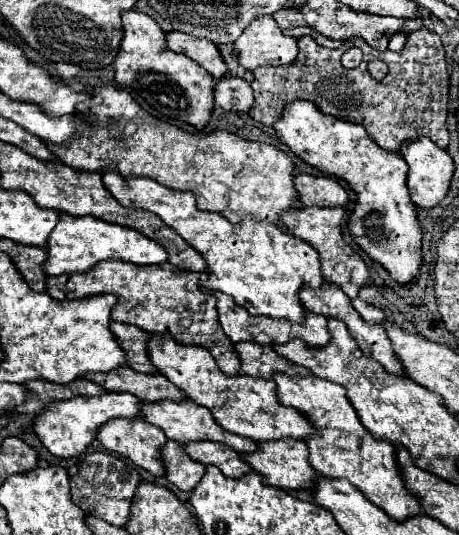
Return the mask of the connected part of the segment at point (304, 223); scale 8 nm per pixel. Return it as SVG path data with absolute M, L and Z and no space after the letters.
M297 208L295 212L283 214L283 226L297 238L311 244L319 256L321 256L321 274L325 282L335 282L343 292L347 292L349 298L355 298L359 288L367 284L369 272L365 262L359 258L359 254L353 252L353 248L343 240L341 234L341 218L343 208Z

